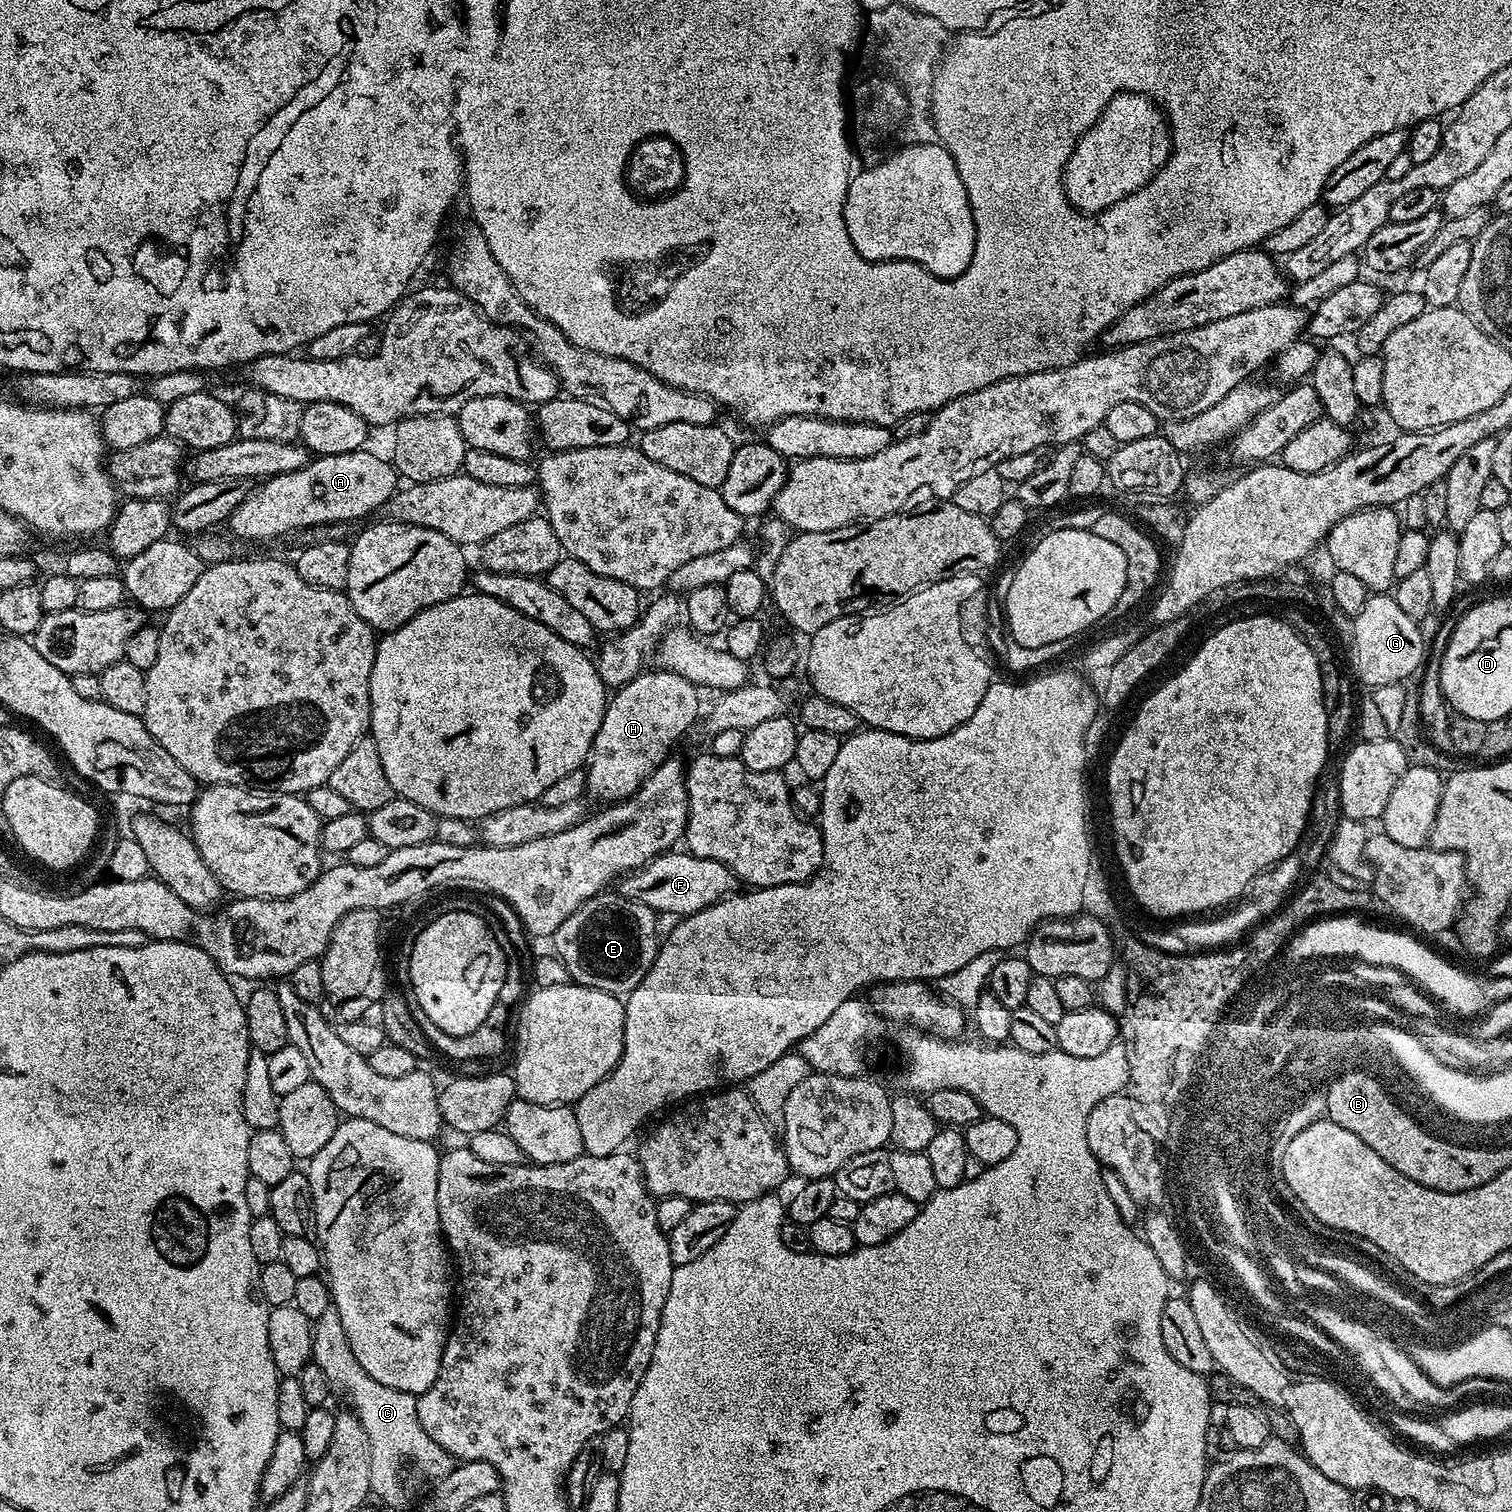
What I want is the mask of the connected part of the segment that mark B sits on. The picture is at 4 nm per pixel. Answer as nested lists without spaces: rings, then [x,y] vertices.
[[[1348,1076],[1338,1078],[1336,1088],[1332,1088],[1332,1115],[1333,1120],[1342,1130],[1350,1130],[1357,1138],[1362,1138],[1382,1162],[1394,1166],[1398,1174],[1406,1174],[1410,1182],[1418,1182],[1430,1190],[1444,1192],[1444,1139],[1440,1134],[1433,1134],[1431,1131],[1424,1136],[1428,1128],[1423,1132],[1420,1130],[1425,1126],[1414,1115],[1410,1120],[1404,1120],[1388,1100],[1384,1100],[1384,1092],[1372,1084],[1372,1080],[1364,1080],[1364,1076]]]

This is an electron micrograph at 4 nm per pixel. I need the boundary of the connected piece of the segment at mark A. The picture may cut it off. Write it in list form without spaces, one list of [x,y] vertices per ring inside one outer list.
[[[368,451],[316,456],[309,459],[304,468],[268,477],[257,487],[260,488],[257,492],[249,491],[238,510],[228,517],[226,524],[232,527],[231,535],[237,541],[276,540],[287,532],[299,533],[319,524],[353,522],[379,508],[381,511],[398,490],[398,473],[391,459],[384,457],[383,460]]]

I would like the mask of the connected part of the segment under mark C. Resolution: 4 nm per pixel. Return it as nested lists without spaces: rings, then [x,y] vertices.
[[[334,1306],[312,1324],[310,1360],[321,1367],[336,1392],[344,1392],[345,1398],[352,1403],[351,1411],[366,1432],[373,1497],[377,1496],[382,1503],[392,1508],[402,1507],[408,1500],[408,1492],[404,1489],[404,1467],[407,1464],[414,1471],[429,1476],[432,1482],[446,1478],[446,1474],[456,1468],[456,1457],[442,1450],[442,1446],[438,1446],[438,1442],[434,1442],[434,1438],[422,1430],[422,1422],[418,1422],[418,1414],[414,1410],[414,1397],[408,1392],[394,1390],[394,1386],[382,1386],[382,1382],[374,1382],[374,1378],[362,1370],[360,1358],[354,1354],[352,1343],[346,1338],[346,1330],[342,1326],[342,1318]]]

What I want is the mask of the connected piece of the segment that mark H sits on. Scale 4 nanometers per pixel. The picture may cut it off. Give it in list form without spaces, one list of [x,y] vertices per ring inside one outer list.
[[[644,670],[628,684],[617,687],[611,693],[608,709],[604,711],[602,726],[592,743],[592,751],[586,761],[588,773],[587,795],[604,798],[606,802],[619,802],[633,796],[644,784],[652,771],[669,759],[672,747],[688,732],[688,727],[701,715],[700,696],[697,686],[676,673],[655,670]]]

